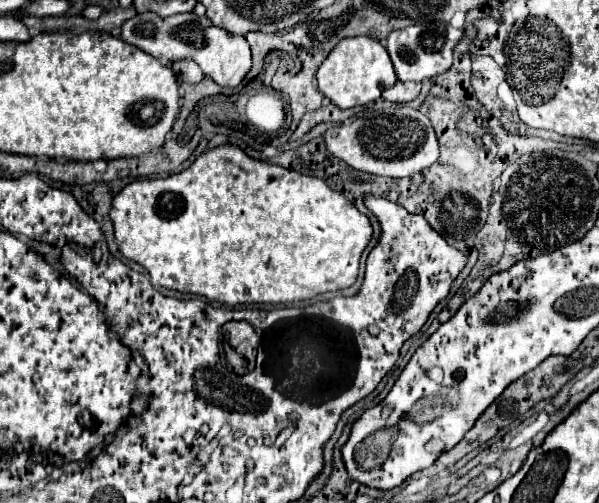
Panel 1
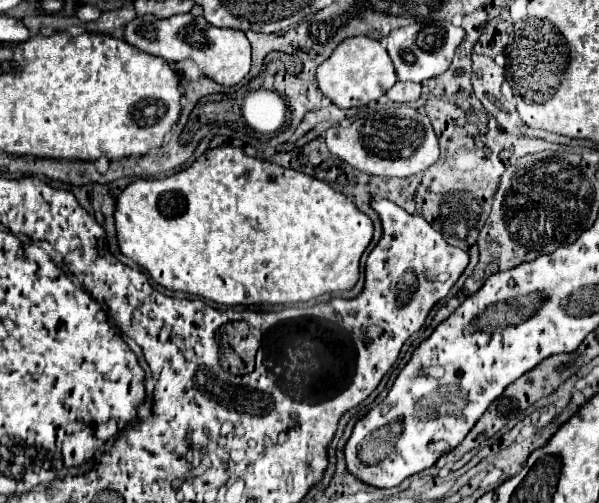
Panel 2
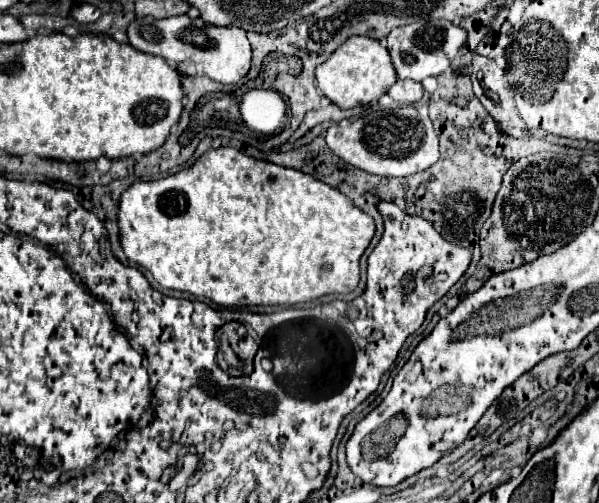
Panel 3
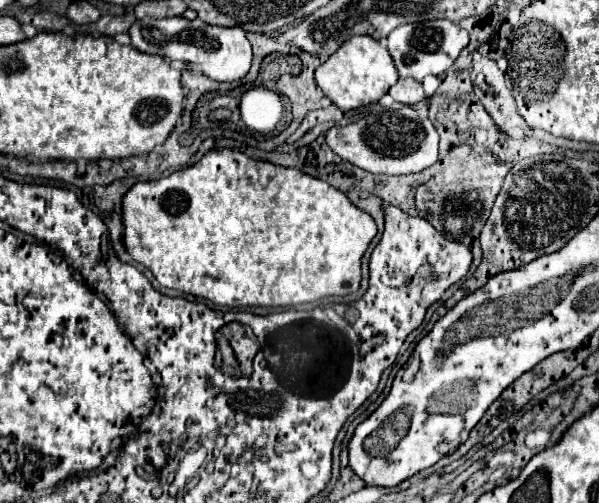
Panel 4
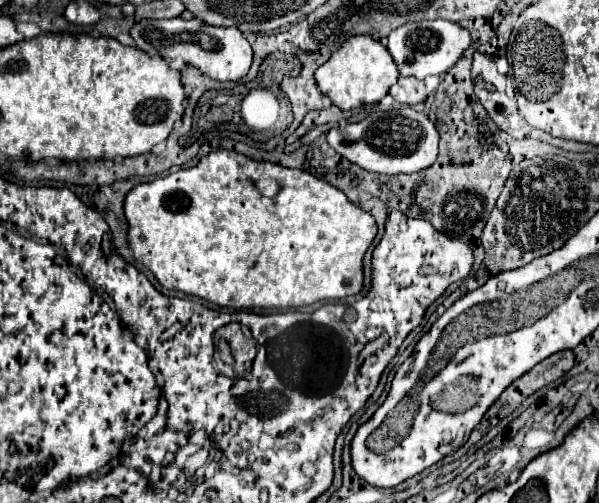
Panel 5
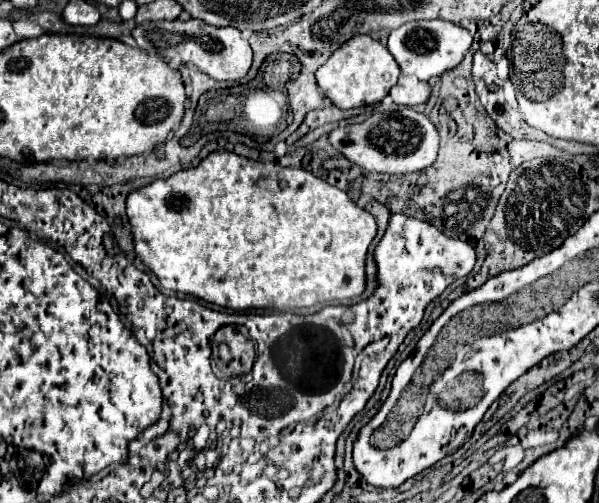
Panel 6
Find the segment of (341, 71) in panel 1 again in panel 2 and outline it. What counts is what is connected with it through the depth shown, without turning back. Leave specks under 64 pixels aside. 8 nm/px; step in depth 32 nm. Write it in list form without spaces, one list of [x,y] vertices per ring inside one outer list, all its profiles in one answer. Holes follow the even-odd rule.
[[[354,36],[344,40],[336,52],[316,70],[318,86],[326,98],[330,98],[338,108],[366,106],[378,100],[396,82],[396,72],[386,48],[368,36]]]

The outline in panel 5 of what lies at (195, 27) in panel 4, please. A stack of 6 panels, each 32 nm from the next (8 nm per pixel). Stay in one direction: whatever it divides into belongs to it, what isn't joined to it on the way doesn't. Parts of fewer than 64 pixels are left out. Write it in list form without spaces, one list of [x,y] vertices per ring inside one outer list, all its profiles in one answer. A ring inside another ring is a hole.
[[[182,18],[142,20],[134,24],[130,34],[140,50],[148,54],[160,54],[166,60],[180,56],[186,64],[200,68],[214,80],[240,80],[248,74],[252,64],[252,48],[238,28],[216,28],[204,24],[198,18],[192,18],[188,22]]]

